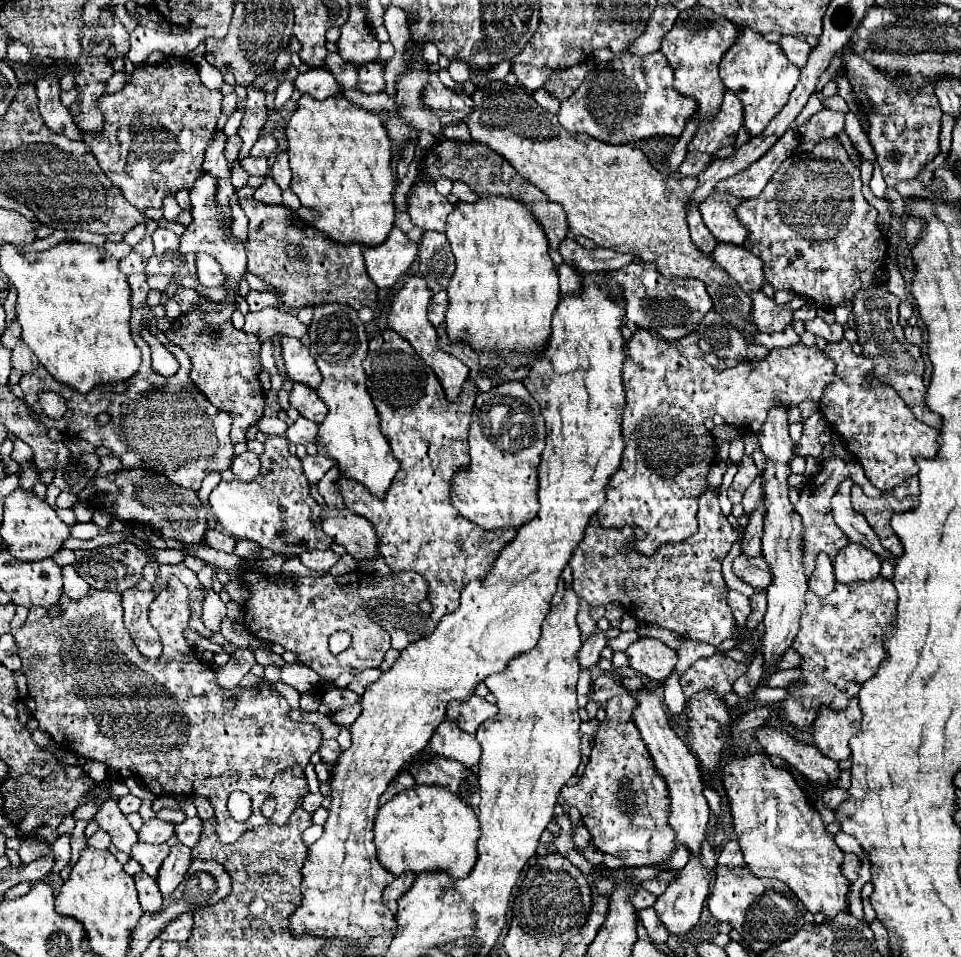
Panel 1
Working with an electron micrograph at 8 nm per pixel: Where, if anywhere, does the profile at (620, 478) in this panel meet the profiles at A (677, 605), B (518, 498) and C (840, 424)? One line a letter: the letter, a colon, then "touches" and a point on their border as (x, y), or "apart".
A: touches (681, 540)
B: apart
C: touches (832, 373)

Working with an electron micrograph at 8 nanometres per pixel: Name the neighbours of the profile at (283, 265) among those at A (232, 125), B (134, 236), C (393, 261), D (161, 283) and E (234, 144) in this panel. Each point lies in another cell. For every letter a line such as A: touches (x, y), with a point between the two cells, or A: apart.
A: apart
B: apart
C: touches (366, 269)
D: apart
E: apart

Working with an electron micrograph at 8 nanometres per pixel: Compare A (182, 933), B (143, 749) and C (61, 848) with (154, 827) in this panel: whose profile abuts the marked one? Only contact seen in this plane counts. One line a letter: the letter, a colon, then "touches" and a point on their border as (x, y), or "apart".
A: apart
B: apart
C: apart

